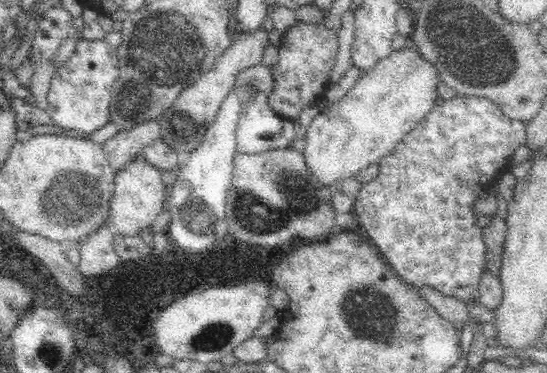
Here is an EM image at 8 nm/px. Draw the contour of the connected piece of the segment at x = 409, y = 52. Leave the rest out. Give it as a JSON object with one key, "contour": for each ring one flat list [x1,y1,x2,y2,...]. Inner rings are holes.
{"contour":[[409,41,401,51,392,50,388,57,380,59,372,69,364,71,345,96,330,103,326,111,314,117,311,125,306,128,306,145,302,152,309,172,316,176,317,181,334,192,334,183,342,179,352,181,356,173,366,169,371,163,380,161,404,139,406,134,413,131,435,106,434,101,438,97,436,86,440,82,438,77,438,67,424,58,419,48]]}

